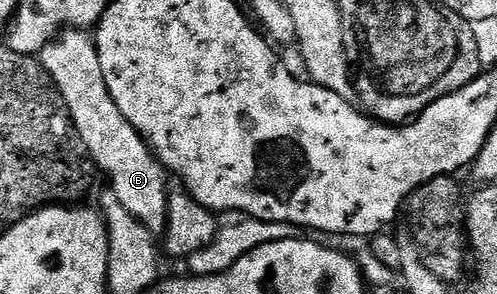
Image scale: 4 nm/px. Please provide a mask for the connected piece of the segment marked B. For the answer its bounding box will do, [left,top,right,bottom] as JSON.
[39,31,170,235]

